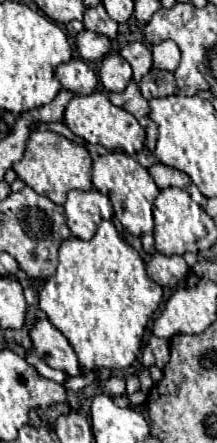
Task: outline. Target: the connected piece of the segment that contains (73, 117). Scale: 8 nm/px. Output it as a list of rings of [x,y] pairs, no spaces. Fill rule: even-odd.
[[[95,92],[89,96],[73,96],[65,108],[63,122],[75,136],[87,140],[89,144],[99,144],[107,150],[123,150],[125,154],[133,156],[145,146],[145,130],[141,128],[137,118],[131,116],[127,110],[111,104],[103,92]]]

